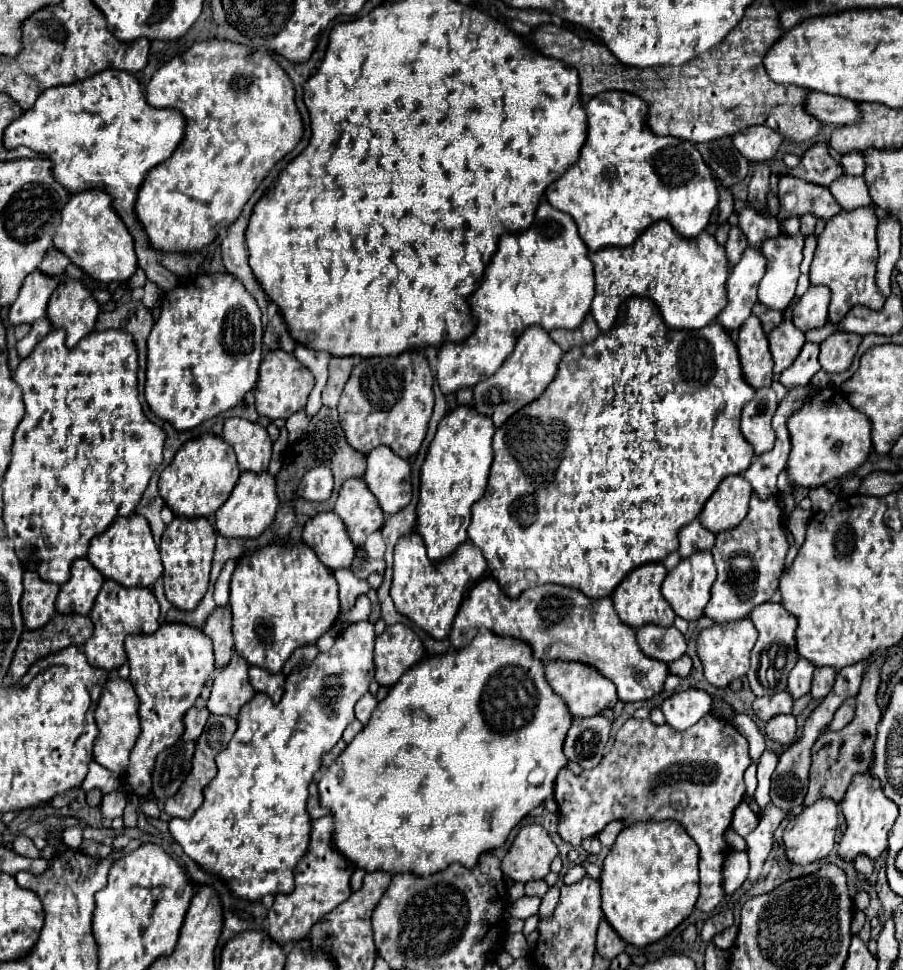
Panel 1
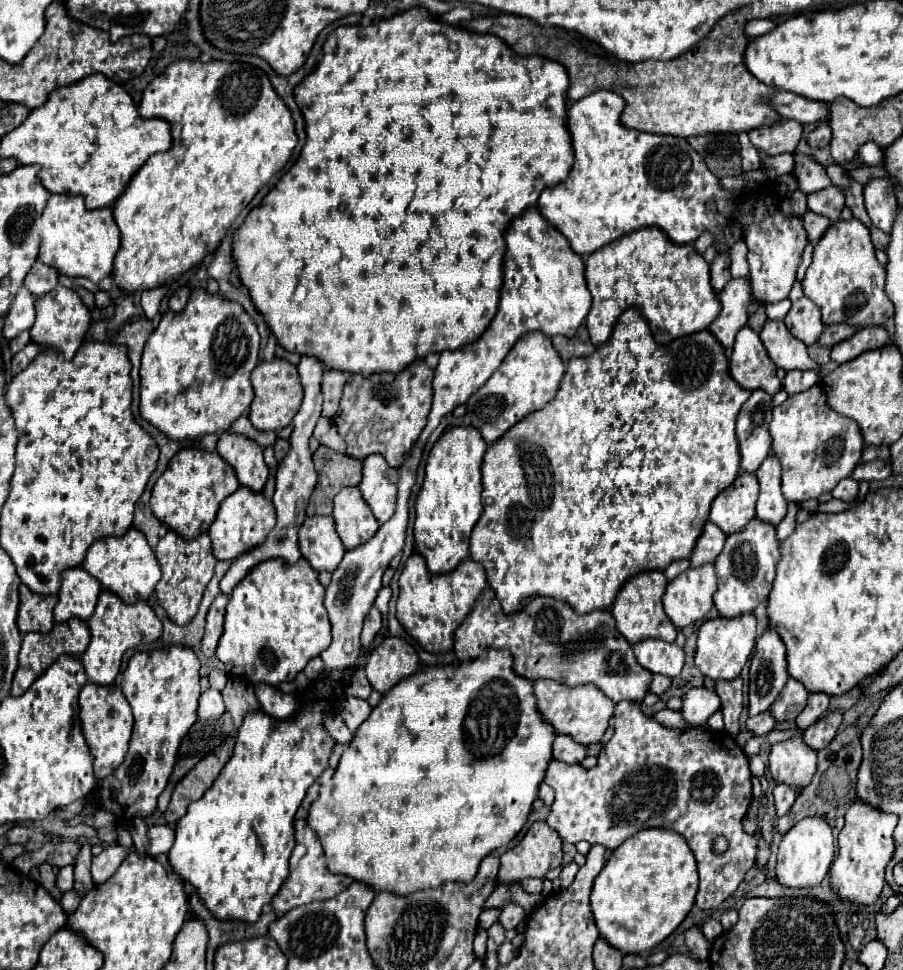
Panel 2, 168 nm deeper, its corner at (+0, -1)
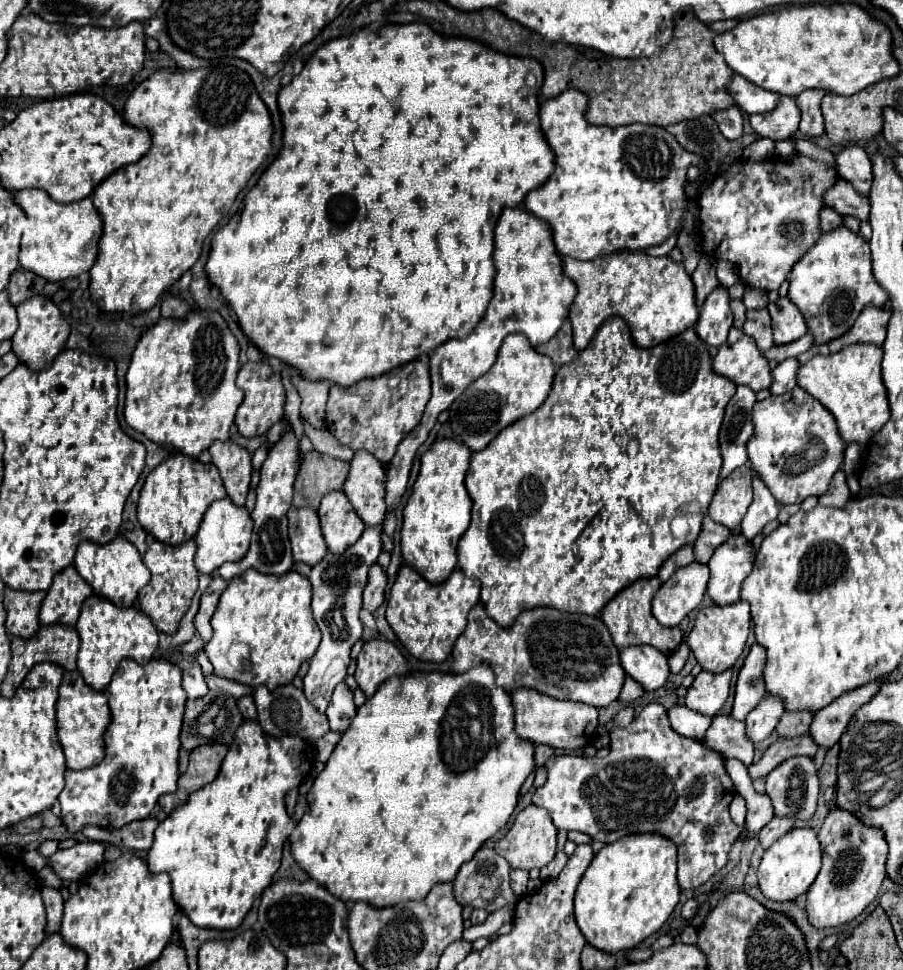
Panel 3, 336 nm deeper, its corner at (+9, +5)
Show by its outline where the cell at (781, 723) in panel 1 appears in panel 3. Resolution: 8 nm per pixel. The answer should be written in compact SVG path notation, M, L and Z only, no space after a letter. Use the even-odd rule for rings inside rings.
M795 755L785 759L765 777L765 781L767 781L767 795L771 797L775 807L775 815L809 819L815 813L817 795L819 795L819 779L817 779L817 769L811 757Z

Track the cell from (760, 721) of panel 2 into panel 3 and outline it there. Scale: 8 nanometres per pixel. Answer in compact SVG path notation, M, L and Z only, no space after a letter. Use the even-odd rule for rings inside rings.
M717 715L703 741L713 745L713 749L723 757L735 757L749 767L753 763L753 741L745 731L745 721L737 721L729 715Z

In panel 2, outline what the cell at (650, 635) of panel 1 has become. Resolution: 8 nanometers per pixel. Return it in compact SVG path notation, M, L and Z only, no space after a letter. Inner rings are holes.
M644 639L642 643L636 643L634 655L646 671L666 675L670 679L678 677L684 667L684 651L674 643L658 639Z

